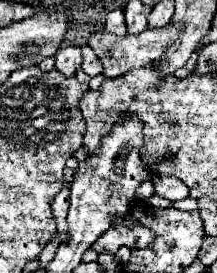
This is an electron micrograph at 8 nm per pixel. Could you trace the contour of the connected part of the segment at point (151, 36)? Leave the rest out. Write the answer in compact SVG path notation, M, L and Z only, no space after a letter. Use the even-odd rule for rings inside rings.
M168 25L168 27L162 27L162 29L146 29L140 35L124 35L124 37L116 37L116 35L104 31L104 33L92 35L88 45L94 49L96 57L102 61L104 77L114 79L114 77L124 75L130 69L148 67L150 63L158 61L162 57L162 53L166 51L166 47L178 39L180 31L182 31L182 25Z

